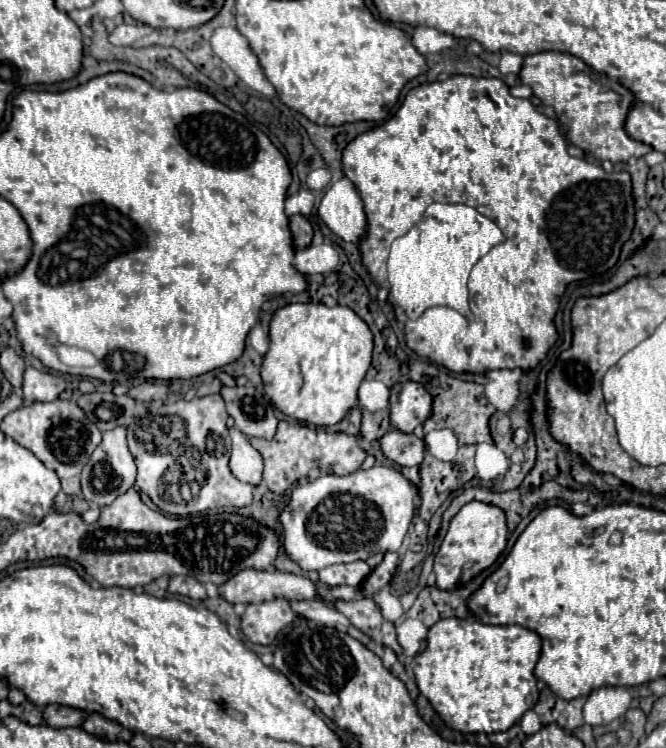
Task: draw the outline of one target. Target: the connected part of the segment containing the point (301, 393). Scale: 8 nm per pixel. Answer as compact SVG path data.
M288 304L280 308L270 322L270 350L262 362L262 380L266 396L274 406L310 426L334 426L358 406L358 388L372 364L372 332L368 324L346 306L328 308L326 304Z

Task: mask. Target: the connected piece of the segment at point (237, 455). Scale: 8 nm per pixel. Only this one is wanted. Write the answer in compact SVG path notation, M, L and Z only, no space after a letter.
M230 428L232 436L232 456L230 456L230 470L240 482L260 484L262 480L262 456L252 448L250 440L236 428Z

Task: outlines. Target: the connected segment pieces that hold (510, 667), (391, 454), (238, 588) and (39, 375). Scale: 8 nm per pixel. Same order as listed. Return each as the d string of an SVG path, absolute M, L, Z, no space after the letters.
M448 618L438 620L428 630L428 646L412 660L416 684L420 692L430 700L442 720L458 732L504 732L514 726L520 716L534 708L538 702L538 688L534 668L540 658L542 640L536 632L522 626L488 626L476 620Z
M392 430L382 436L380 446L384 456L400 466L418 466L424 458L424 442L416 434Z
M246 568L220 586L220 596L230 604L258 604L274 598L316 598L318 594L314 584L304 576L294 576L278 570Z
M28 366L24 372L24 398L30 402L56 400L64 386L66 382L50 372L40 372L32 366Z

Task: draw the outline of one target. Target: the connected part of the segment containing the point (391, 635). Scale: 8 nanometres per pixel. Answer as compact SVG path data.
M360 598L352 602L336 602L334 608L342 612L358 630L368 634L372 640L390 646L396 654L402 652L398 640L396 640L396 630L394 624L388 622L382 614L380 608L372 598Z

